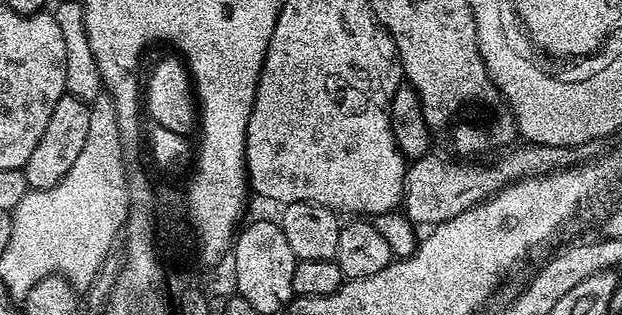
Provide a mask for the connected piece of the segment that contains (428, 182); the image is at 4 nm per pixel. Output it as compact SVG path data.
M600 139L583 141L581 145L534 145L531 143L520 143L515 147L509 148L507 151L501 152L499 156L492 159L497 159L497 161L492 161L489 165L476 165L480 163L469 163L467 160L453 159L451 156L448 156L449 158L435 157L435 155L419 157L417 161L411 162L407 166L404 175L402 210L404 209L405 215L414 224L435 227L443 221L449 221L458 215L462 215L462 211L466 211L470 207L482 204L488 198L494 196L499 189L505 189L507 185L512 185L516 181L525 181L531 177L541 177L547 173L555 173L557 169L568 169L572 165L582 165L589 161L594 161L605 152L606 146L604 144L605 142Z

